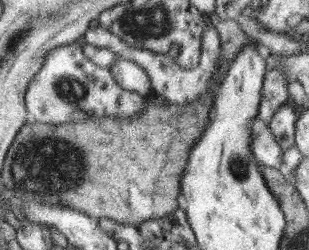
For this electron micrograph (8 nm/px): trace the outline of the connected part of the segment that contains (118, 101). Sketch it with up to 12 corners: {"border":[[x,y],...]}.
{"border":[[75,43],[51,51],[26,90],[29,121],[135,120],[124,89]]}

